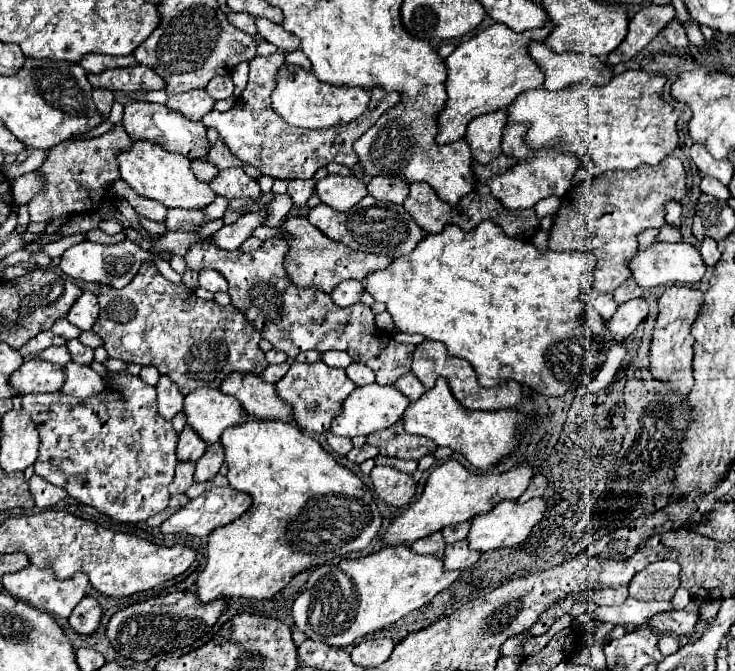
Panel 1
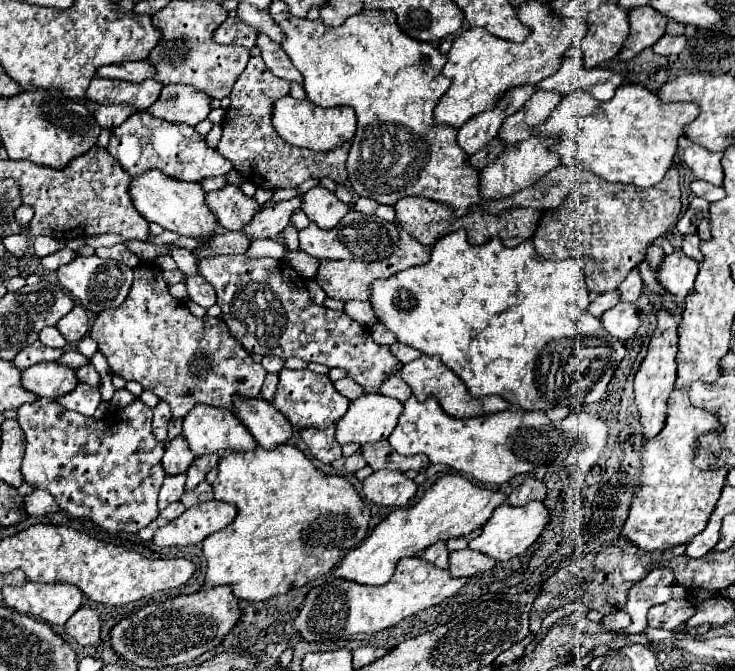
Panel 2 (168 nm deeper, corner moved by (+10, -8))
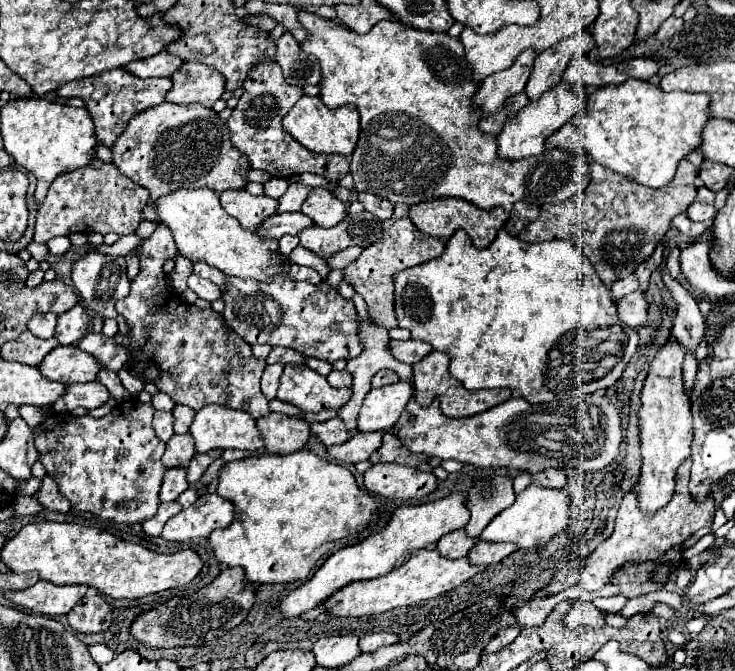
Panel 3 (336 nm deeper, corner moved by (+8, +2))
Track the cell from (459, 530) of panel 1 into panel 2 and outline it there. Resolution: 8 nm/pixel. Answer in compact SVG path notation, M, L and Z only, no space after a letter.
M476 530L474 534L468 534L468 536L460 536L460 538L450 538L448 542L446 542L446 546L448 546L448 550L452 552L452 550L462 550L462 548L466 548L468 546L468 542L472 540L472 538L476 538L480 534L480 530Z

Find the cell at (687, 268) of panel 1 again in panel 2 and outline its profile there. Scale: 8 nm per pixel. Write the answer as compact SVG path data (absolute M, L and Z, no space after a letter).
M672 252L672 254L664 256L662 264L658 266L656 280L666 292L670 292L682 300L692 292L698 268L700 268L700 264L694 262L692 258L688 258L686 254Z

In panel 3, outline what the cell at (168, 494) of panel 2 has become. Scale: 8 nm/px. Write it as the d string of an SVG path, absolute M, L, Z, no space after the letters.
M184 468L166 470L162 490L160 490L160 502L174 502L188 486L190 484L186 480L186 470Z

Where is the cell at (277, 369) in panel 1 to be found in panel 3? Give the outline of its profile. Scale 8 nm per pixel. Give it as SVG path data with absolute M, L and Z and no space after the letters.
M272 364L272 366L266 366L264 374L262 374L262 392L268 400L276 398L276 390L278 390L278 384L280 384L280 374L282 374L282 364Z

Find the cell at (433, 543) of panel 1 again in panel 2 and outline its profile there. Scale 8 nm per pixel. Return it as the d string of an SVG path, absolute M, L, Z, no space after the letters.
M438 542L434 546L428 546L420 556L426 558L428 562L432 562L438 568L448 568L448 550L446 550L446 544L444 542Z

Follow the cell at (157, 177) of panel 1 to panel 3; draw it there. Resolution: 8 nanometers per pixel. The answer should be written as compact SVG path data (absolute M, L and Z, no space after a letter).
M208 188L198 190L176 190L170 196L162 196L156 202L162 222L172 230L178 252L192 262L206 262L218 268L226 276L252 278L258 282L268 282L276 274L286 274L290 280L306 280L312 284L322 282L320 274L312 268L292 264L286 256L278 252L276 238L262 238L252 230L240 226L240 222L224 212L218 194Z

